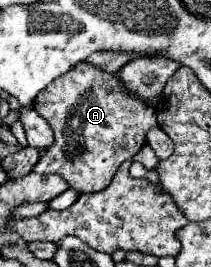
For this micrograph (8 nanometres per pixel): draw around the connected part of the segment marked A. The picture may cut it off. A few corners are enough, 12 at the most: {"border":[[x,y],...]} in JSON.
{"border":[[86,60],[32,106],[56,142],[34,172],[104,190],[156,110]]}

